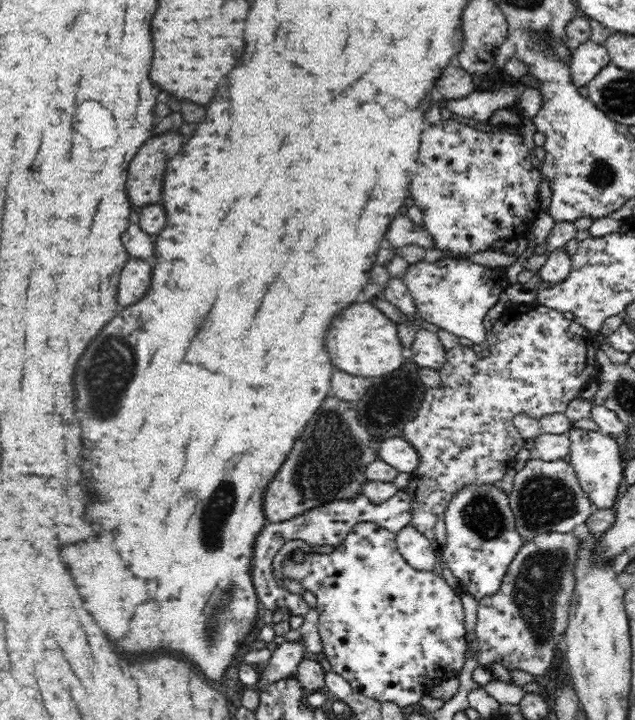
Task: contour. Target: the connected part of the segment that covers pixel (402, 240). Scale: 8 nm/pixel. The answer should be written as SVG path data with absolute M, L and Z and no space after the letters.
M394 216L394 220L386 231L385 244L390 244L396 248L406 245L418 245L423 250L434 248L434 239L423 225L416 225L410 218L405 216Z

